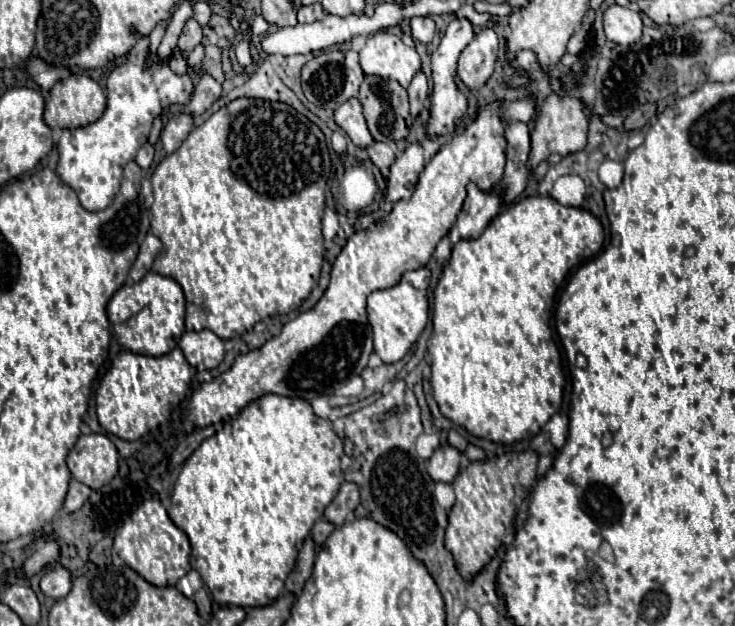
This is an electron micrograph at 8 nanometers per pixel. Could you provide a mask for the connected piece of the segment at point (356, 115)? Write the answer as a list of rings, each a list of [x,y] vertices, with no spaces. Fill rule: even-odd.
[[[357,98],[347,100],[335,110],[335,122],[349,134],[353,144],[357,144],[359,148],[369,148],[369,144],[375,142],[367,130],[367,122],[361,112],[361,102]]]

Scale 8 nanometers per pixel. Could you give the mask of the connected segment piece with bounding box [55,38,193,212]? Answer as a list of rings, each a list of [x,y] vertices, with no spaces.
[[[141,38],[133,50],[129,52],[129,58],[117,66],[109,78],[107,78],[107,110],[105,114],[83,128],[75,130],[63,130],[57,152],[57,176],[61,182],[69,188],[73,188],[79,196],[79,202],[89,212],[105,210],[113,198],[119,192],[123,166],[131,162],[137,154],[137,150],[147,142],[149,130],[153,120],[161,114],[165,104],[187,104],[193,94],[193,82],[191,78],[177,76],[169,68],[169,60],[165,64],[155,64],[149,70],[143,68],[145,54],[149,50],[149,38]]]

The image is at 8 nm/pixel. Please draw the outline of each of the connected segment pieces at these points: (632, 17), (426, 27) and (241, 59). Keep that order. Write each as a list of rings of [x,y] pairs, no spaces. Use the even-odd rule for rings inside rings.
[[[613,4],[611,8],[605,10],[603,16],[605,16],[603,30],[611,42],[629,46],[629,44],[635,44],[637,40],[641,40],[643,22],[641,22],[639,12]]]
[[[415,16],[411,20],[411,32],[413,32],[415,40],[427,44],[435,36],[435,22],[429,16]]]
[[[242,41],[235,47],[235,53],[238,63],[241,64],[243,68],[252,63],[252,57],[250,55],[249,43],[247,41]]]

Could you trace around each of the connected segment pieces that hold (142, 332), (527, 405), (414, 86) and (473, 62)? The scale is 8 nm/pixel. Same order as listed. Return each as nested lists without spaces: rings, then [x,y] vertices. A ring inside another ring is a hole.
[[[149,272],[141,282],[125,284],[115,292],[115,296],[111,298],[107,306],[107,316],[123,348],[137,354],[145,354],[145,356],[163,356],[165,352],[171,352],[177,346],[177,340],[185,332],[185,324],[183,324],[185,322],[185,296],[183,296],[181,286],[173,278]]]
[[[529,196],[523,198],[519,202],[515,202],[513,206],[505,208],[503,212],[497,214],[497,218],[485,228],[485,232],[475,238],[475,240],[463,240],[459,244],[453,246],[449,264],[443,272],[443,276],[439,278],[439,284],[435,288],[435,300],[433,300],[433,334],[427,342],[429,348],[429,356],[431,356],[431,386],[433,386],[433,398],[439,404],[439,410],[445,418],[449,418],[451,422],[455,422],[457,426],[463,426],[471,436],[477,438],[485,438],[491,440],[495,444],[513,444],[517,440],[527,440],[531,436],[535,436],[545,422],[561,408],[563,402],[563,386],[565,386],[565,374],[563,374],[563,366],[561,366],[561,354],[559,348],[553,340],[553,332],[551,332],[551,306],[553,306],[553,298],[555,298],[555,290],[557,286],[563,282],[563,278],[567,276],[567,272],[581,264],[583,260],[590,259],[595,256],[599,250],[603,248],[603,228],[599,224],[599,220],[583,208],[565,208],[561,206],[557,200],[553,200],[551,196]]]
[[[419,72],[411,80],[411,86],[407,88],[407,96],[409,96],[409,106],[411,106],[411,118],[415,120],[419,112],[425,108],[425,100],[427,100],[427,78],[423,72]]]
[[[483,28],[475,38],[473,44],[467,44],[467,48],[459,56],[457,76],[469,90],[481,90],[489,76],[493,74],[495,62],[499,52],[499,38],[491,28]]]

